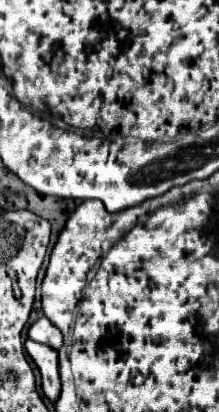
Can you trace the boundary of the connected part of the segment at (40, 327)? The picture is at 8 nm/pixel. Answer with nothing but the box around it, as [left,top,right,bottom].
[28,318,62,350]

